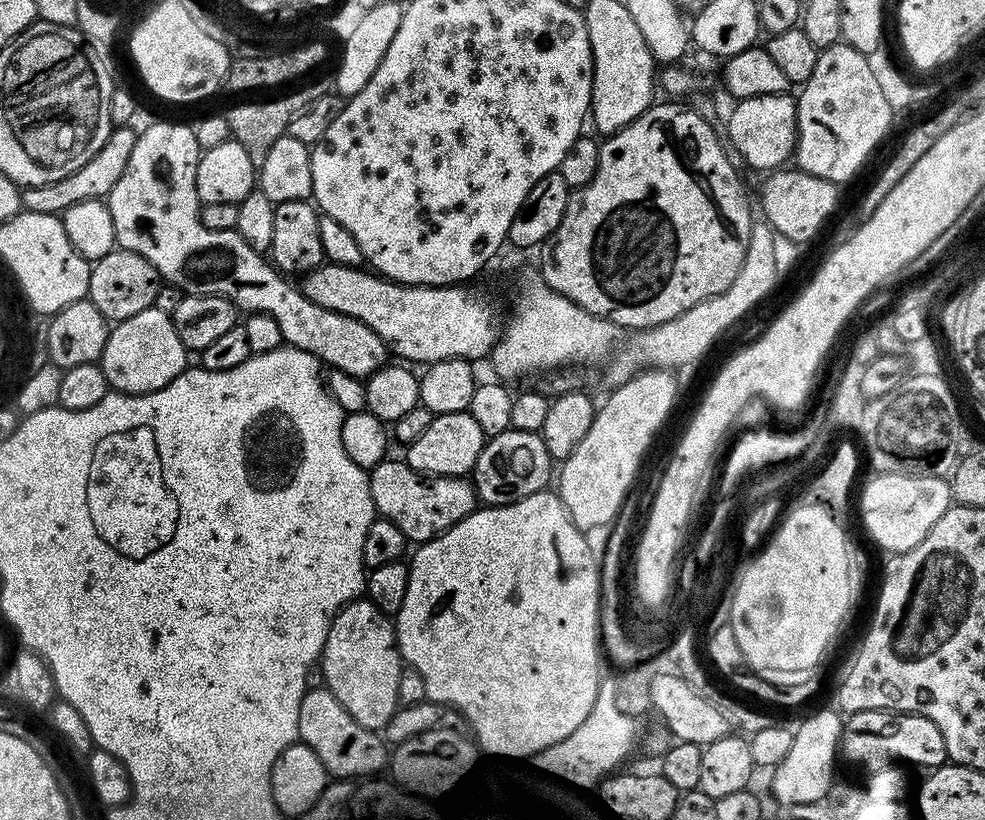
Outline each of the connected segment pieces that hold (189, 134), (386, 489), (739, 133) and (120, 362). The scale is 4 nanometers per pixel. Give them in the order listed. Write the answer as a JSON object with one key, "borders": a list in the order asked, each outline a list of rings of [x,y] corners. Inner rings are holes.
{"borders":[[[[160,120],[137,135],[130,162],[126,162],[126,170],[122,178],[118,178],[118,186],[114,186],[114,190],[106,197],[117,245],[142,254],[156,267],[161,281],[175,284],[185,294],[225,296],[241,313],[270,314],[270,318],[278,322],[278,330],[282,330],[285,345],[306,350],[329,369],[337,368],[351,376],[367,378],[389,363],[388,344],[374,334],[370,326],[341,312],[326,310],[318,306],[318,302],[310,302],[310,298],[306,298],[297,285],[295,288],[287,284],[284,281],[287,279],[234,230],[212,230],[201,222],[202,201],[196,189],[196,167],[201,151],[195,127],[191,123],[175,124],[172,120]]],[[[385,458],[370,470],[370,494],[376,503],[377,513],[394,522],[409,541],[423,542],[446,531],[471,512],[476,511],[476,488],[471,479],[463,476],[425,476],[414,471],[403,459]]],[[[766,94],[739,101],[732,113],[727,114],[726,123],[729,128],[732,148],[752,168],[768,168],[776,170],[793,159],[796,151],[796,100],[788,94]]],[[[150,307],[142,310],[142,314],[134,314],[134,318],[119,321],[109,331],[104,353],[98,361],[100,369],[106,374],[109,389],[126,392],[130,396],[141,396],[144,392],[153,392],[166,386],[174,378],[178,378],[189,367],[189,349],[185,348],[182,338],[178,338],[178,330],[174,330],[169,313]]]]}

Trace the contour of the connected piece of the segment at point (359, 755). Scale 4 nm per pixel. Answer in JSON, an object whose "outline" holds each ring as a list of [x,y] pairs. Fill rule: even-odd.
{"outline":[[[309,687],[300,703],[300,709],[298,710],[299,743],[310,746],[310,750],[314,750],[314,754],[318,754],[318,758],[322,758],[322,766],[326,766],[326,770],[333,777],[353,778],[352,776],[364,776],[360,778],[368,778],[379,773],[376,771],[383,764],[387,765],[390,760],[390,748],[382,739],[381,733],[375,728],[362,726],[362,722],[355,720],[346,710],[346,706],[342,706],[342,702],[338,702],[338,698],[334,698],[334,694],[328,691],[327,687],[319,687]]]}

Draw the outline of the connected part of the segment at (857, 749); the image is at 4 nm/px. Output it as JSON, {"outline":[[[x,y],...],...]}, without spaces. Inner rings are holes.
{"outline":[[[870,708],[851,713],[847,717],[842,728],[842,756],[843,759],[845,756],[846,759],[861,764],[864,770],[871,770],[897,762],[903,762],[908,766],[913,766],[912,764],[939,766],[948,760],[948,751],[942,730],[938,730],[938,726],[930,718],[920,716],[916,712],[894,712],[891,708]]]}

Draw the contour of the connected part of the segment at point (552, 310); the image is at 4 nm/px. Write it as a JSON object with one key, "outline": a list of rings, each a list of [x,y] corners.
{"outline":[[[533,278],[517,298],[508,329],[499,333],[490,361],[496,367],[497,377],[512,382],[515,376],[540,372],[543,368],[560,370],[563,364],[572,364],[575,360],[580,364],[596,364],[611,354],[619,336],[622,332],[616,325],[582,310],[582,306],[558,294],[543,280]]]}

